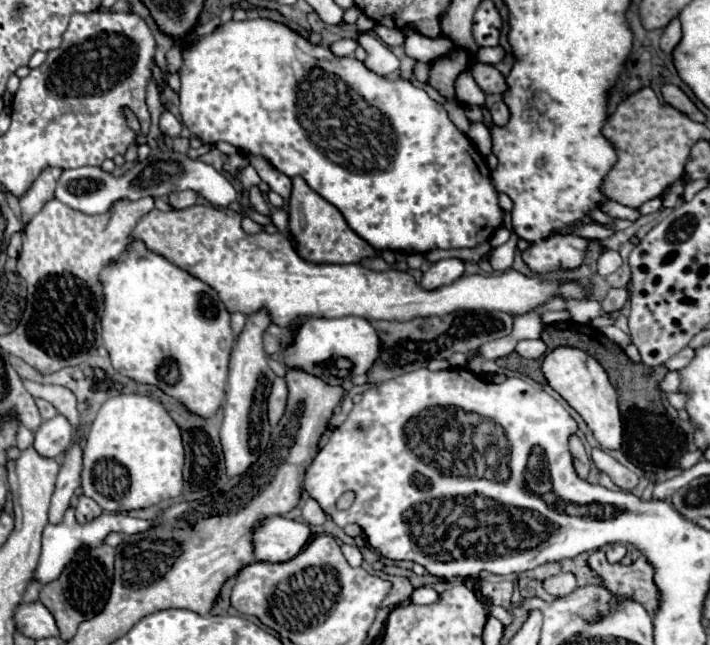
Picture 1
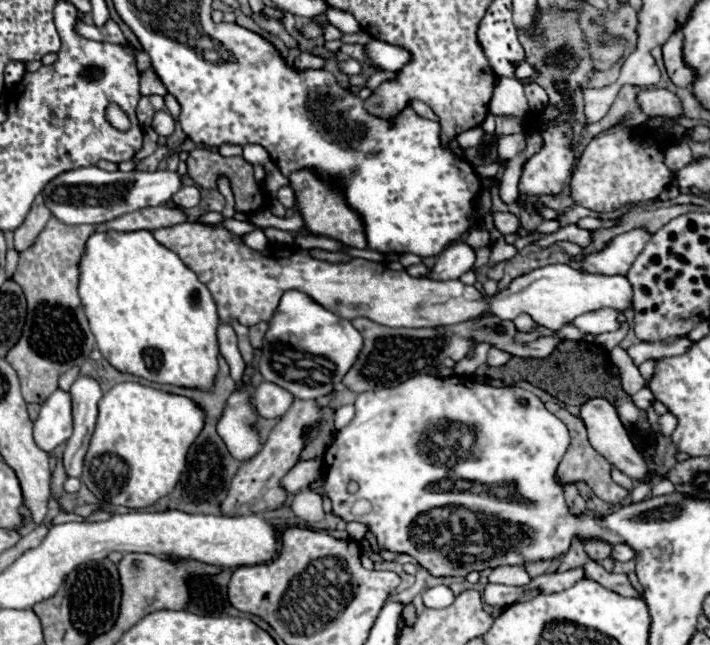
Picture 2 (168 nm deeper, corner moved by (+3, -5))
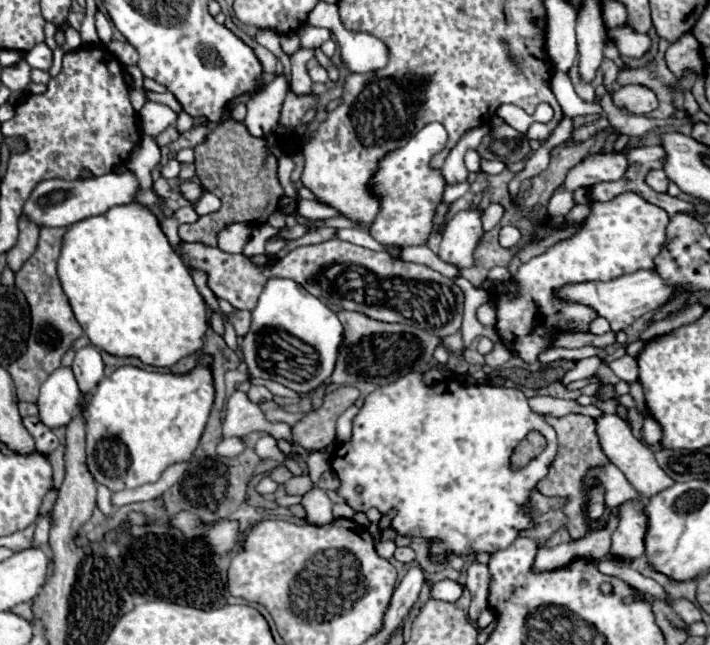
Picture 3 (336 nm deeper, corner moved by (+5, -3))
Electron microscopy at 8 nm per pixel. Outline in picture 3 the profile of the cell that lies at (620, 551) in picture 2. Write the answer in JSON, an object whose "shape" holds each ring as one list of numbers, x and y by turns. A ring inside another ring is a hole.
{"shape":[[626,502,618,506,620,526,612,534,612,548,610,554,618,560,638,558,644,554,644,532,646,532,646,518,644,512,636,502]]}

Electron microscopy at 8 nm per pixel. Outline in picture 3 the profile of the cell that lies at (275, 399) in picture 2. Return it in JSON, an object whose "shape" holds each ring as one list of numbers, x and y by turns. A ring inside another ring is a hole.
{"shape":[[250,386,250,390,248,390,248,398,250,398,252,402,260,404,260,402,272,400,274,396,272,396,272,394,270,394,270,390,268,390,268,388,264,388,264,386]]}

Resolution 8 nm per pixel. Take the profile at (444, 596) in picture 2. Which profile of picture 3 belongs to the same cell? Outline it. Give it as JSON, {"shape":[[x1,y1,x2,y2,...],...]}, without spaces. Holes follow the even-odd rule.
{"shape":[[440,580,436,584,432,584,430,590,434,600,444,600,444,602,456,602,462,596,462,586,454,580]]}

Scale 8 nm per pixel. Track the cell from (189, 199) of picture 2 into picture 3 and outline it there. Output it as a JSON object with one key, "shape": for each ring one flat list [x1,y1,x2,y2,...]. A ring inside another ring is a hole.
{"shape":[[186,180,186,182,182,182,182,186,180,186,180,194,182,194,188,202,196,202,196,200,202,196,202,190,200,190,198,184]]}

